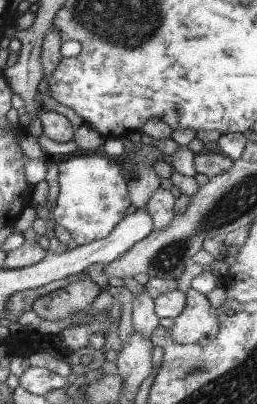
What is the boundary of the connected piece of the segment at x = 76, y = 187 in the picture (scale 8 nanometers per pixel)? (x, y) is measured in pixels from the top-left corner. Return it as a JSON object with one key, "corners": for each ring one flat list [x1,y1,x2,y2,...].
{"corners":[[73,156,57,162,60,187,51,215,55,224,66,228,78,245,89,245,109,236,132,205,122,166,114,158,103,156]]}

